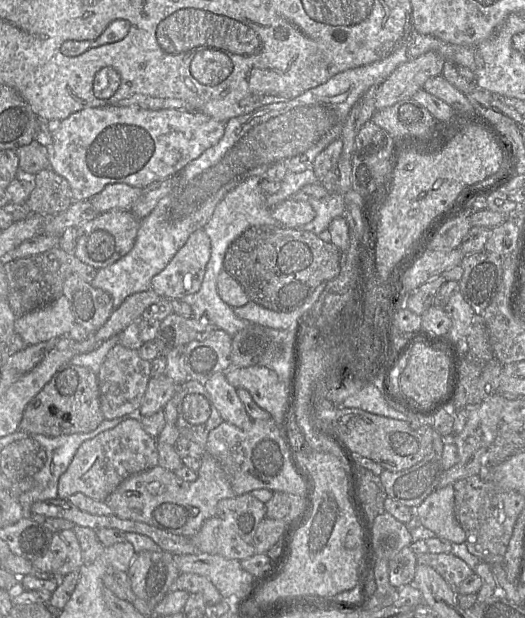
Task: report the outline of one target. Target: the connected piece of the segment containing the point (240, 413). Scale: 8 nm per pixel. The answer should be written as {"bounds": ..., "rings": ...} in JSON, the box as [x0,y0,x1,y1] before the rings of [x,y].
{"bounds":[204,372,252,429],"rings":[[[224,372],[213,374],[204,383],[204,387],[224,422],[241,429],[251,427],[252,420],[238,398],[236,389],[227,382]]]}

